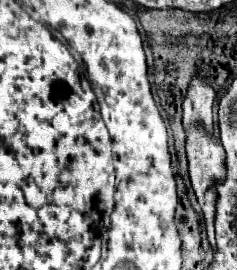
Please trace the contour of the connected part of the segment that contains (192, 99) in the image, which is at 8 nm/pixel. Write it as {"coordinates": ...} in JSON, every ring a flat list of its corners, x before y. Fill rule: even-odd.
{"coordinates":[[196,72,192,76,192,82,188,86,186,98,184,98,184,126,190,126,192,120,200,120,206,124,206,128,212,128,212,102,214,102,214,88,208,82,208,76,202,72]]}

